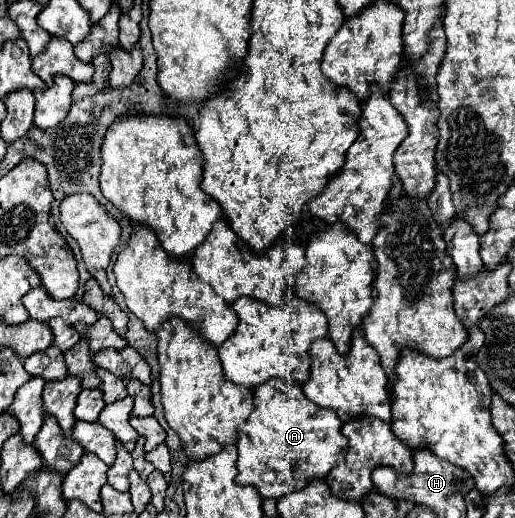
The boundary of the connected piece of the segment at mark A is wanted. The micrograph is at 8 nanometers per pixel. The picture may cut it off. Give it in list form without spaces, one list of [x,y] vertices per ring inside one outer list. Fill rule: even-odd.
[[[274,377],[254,387],[254,407],[236,443],[236,483],[254,487],[262,499],[278,501],[290,491],[304,489],[312,479],[326,479],[346,457],[346,437],[340,433],[338,415],[310,403],[300,385]]]

